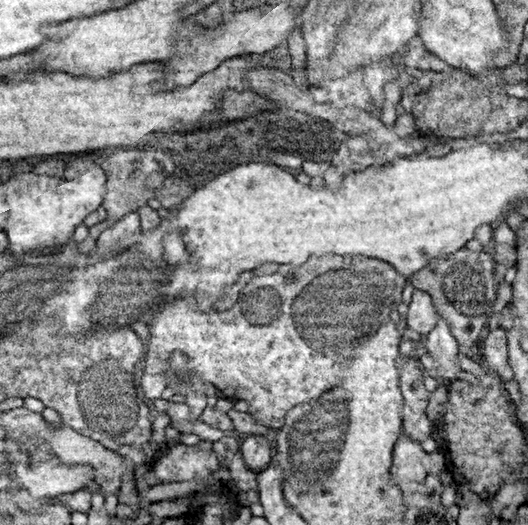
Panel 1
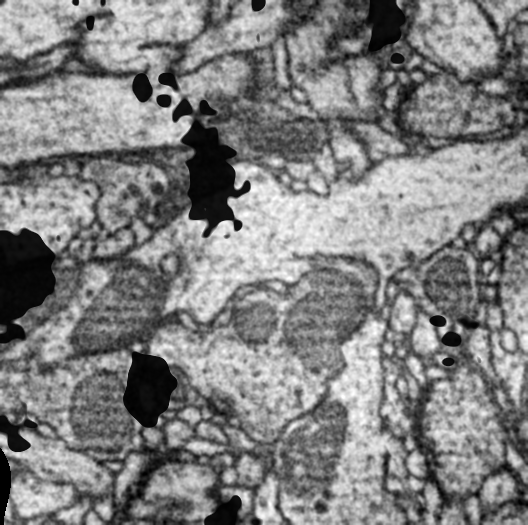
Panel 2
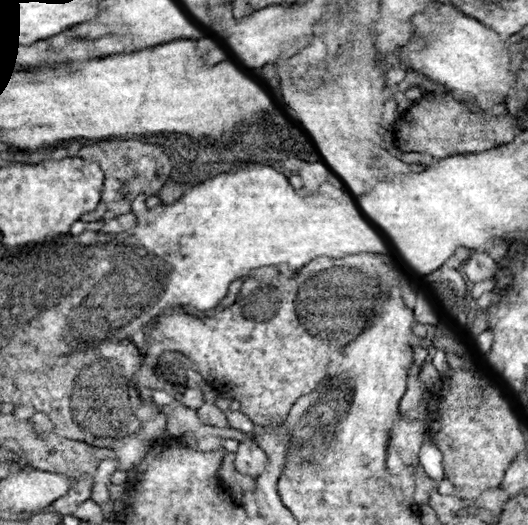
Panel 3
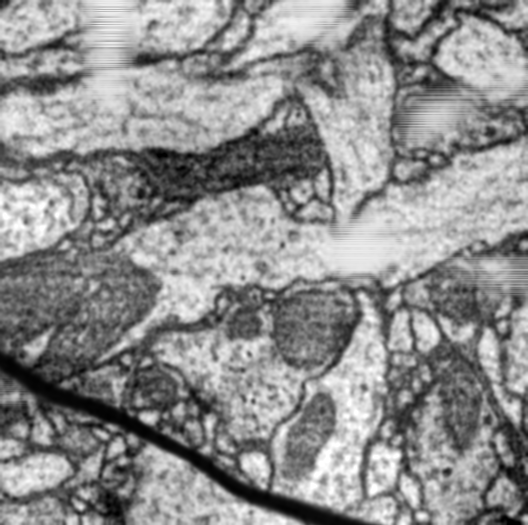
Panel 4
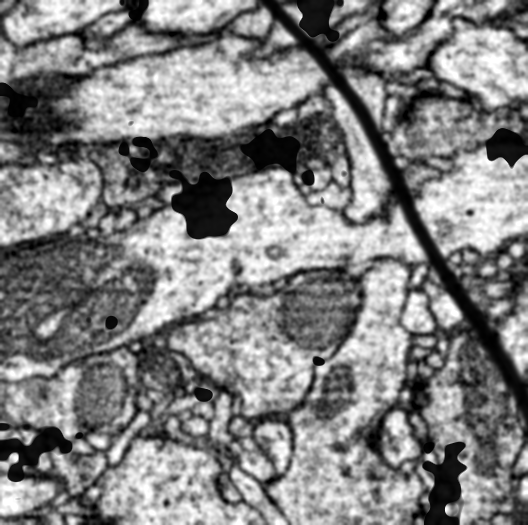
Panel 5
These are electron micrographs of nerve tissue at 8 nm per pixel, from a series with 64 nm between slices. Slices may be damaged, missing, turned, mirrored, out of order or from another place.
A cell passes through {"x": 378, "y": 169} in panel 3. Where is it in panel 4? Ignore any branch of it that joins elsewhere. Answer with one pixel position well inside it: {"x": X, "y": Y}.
{"x": 407, "y": 170}

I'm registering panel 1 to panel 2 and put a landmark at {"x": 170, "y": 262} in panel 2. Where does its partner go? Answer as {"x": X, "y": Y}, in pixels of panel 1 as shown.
{"x": 176, "y": 246}

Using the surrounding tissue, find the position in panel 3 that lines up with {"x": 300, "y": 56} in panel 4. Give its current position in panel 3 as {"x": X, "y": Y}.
{"x": 288, "y": 66}

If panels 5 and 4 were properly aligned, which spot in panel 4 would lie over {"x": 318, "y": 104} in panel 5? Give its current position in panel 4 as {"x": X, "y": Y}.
{"x": 301, "y": 118}

